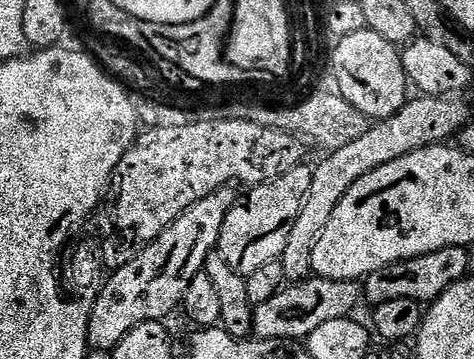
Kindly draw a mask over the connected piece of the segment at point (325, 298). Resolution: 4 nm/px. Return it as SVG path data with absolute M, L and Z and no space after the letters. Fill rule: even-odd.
M314 275L306 281L288 284L279 290L273 299L254 306L251 314L251 328L254 336L271 343L295 343L306 339L321 323L330 323L332 319L350 317L356 311L360 301L361 285L359 281L338 281L328 277ZM268 337L268 338L267 338Z

